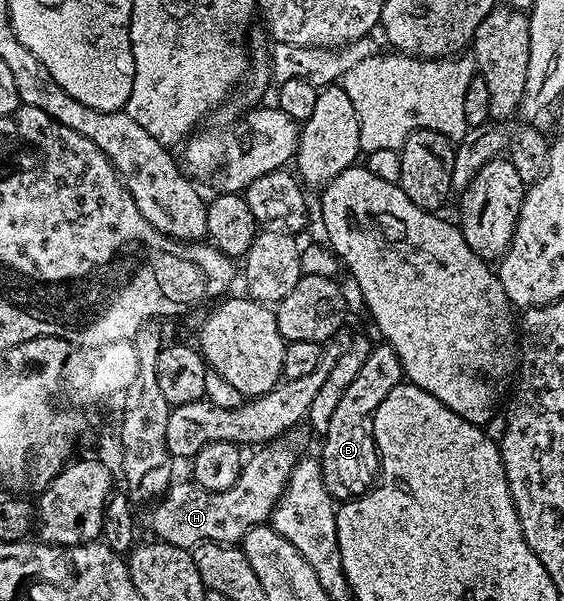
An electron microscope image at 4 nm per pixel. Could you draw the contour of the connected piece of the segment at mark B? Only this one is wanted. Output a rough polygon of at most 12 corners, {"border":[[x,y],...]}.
{"border":[[372,346],[322,432],[336,501],[376,486],[371,414],[404,382],[392,347]]}

